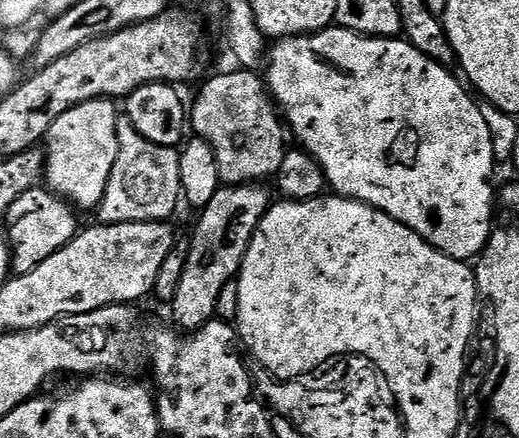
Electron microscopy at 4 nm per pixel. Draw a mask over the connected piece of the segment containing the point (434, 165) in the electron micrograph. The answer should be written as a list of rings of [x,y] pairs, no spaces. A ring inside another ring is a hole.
[[[329,26],[322,32],[314,32],[306,36],[286,36],[275,41],[276,44],[271,45],[270,51],[266,56],[266,68],[268,64],[268,76],[266,75],[266,83],[268,85],[268,91],[279,111],[282,113],[283,119],[286,121],[287,127],[296,135],[296,140],[303,151],[308,152],[318,162],[318,166],[322,166],[324,171],[324,179],[327,187],[331,189],[335,195],[344,196],[347,200],[357,200],[363,204],[369,204],[372,208],[382,210],[386,214],[390,214],[390,218],[394,218],[398,222],[405,224],[410,230],[414,230],[423,238],[430,246],[434,246],[442,254],[446,254],[450,258],[455,260],[462,260],[465,262],[472,262],[479,257],[480,253],[484,251],[484,247],[488,244],[488,239],[491,238],[494,231],[494,225],[492,225],[492,204],[494,208],[494,188],[492,192],[492,167],[496,164],[496,144],[492,141],[492,128],[488,125],[488,120],[484,117],[484,112],[478,105],[472,101],[473,93],[469,91],[463,83],[459,84],[454,77],[451,76],[449,69],[443,64],[434,62],[430,58],[426,58],[426,54],[422,54],[418,50],[414,50],[414,46],[410,46],[407,40],[403,38],[393,38],[390,40],[377,40],[371,36],[356,36],[350,30],[345,28],[338,28],[335,26]]]

